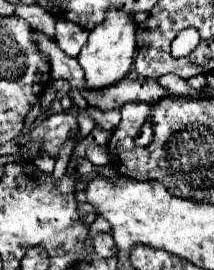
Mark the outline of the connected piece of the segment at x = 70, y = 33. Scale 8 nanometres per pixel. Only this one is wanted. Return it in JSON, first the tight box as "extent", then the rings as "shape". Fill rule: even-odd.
{"extent":[56,20,88,58],"shape":[[[58,20],[56,42],[68,56],[76,58],[80,54],[80,48],[86,44],[86,38],[88,38],[88,30],[84,30],[82,26],[68,20]]]}

